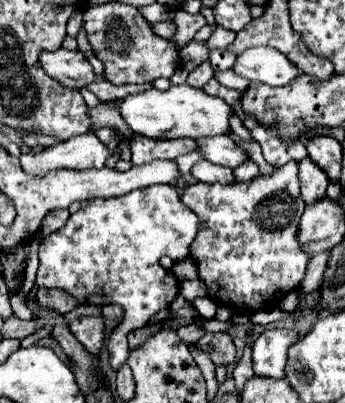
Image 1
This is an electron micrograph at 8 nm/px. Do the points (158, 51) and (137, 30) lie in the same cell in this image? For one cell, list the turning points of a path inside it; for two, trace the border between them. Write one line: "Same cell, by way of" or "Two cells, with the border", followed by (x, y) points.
Same cell, by way of (147, 41)

